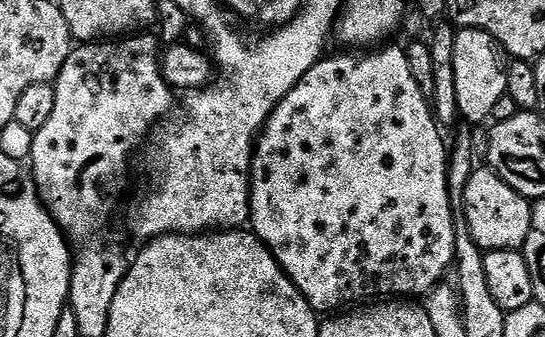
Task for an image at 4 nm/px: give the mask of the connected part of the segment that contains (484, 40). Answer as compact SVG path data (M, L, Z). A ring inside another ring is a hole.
M459 29L455 35L455 46L453 47L453 76L457 82L457 107L460 118L464 122L472 121L479 125L491 121L493 107L497 107L497 99L507 96L507 67L509 58L503 52L503 44L493 35L489 35L480 29Z

